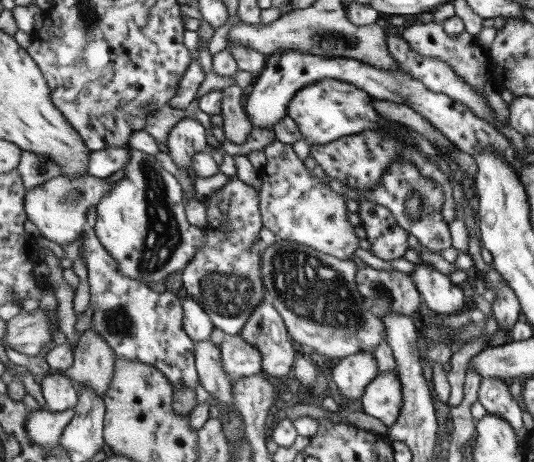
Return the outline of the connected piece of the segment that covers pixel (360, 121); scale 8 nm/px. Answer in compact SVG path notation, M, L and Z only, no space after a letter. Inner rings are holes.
M324 79L318 83L312 83L296 93L292 99L292 104L288 110L288 116L296 122L300 133L306 138L306 142L312 145L331 144L342 137L354 136L363 132L379 132L387 134L396 142L401 142L404 148L417 148L418 143L410 137L403 125L385 119L383 115L375 109L375 98L366 90L352 82L342 81L342 79Z

